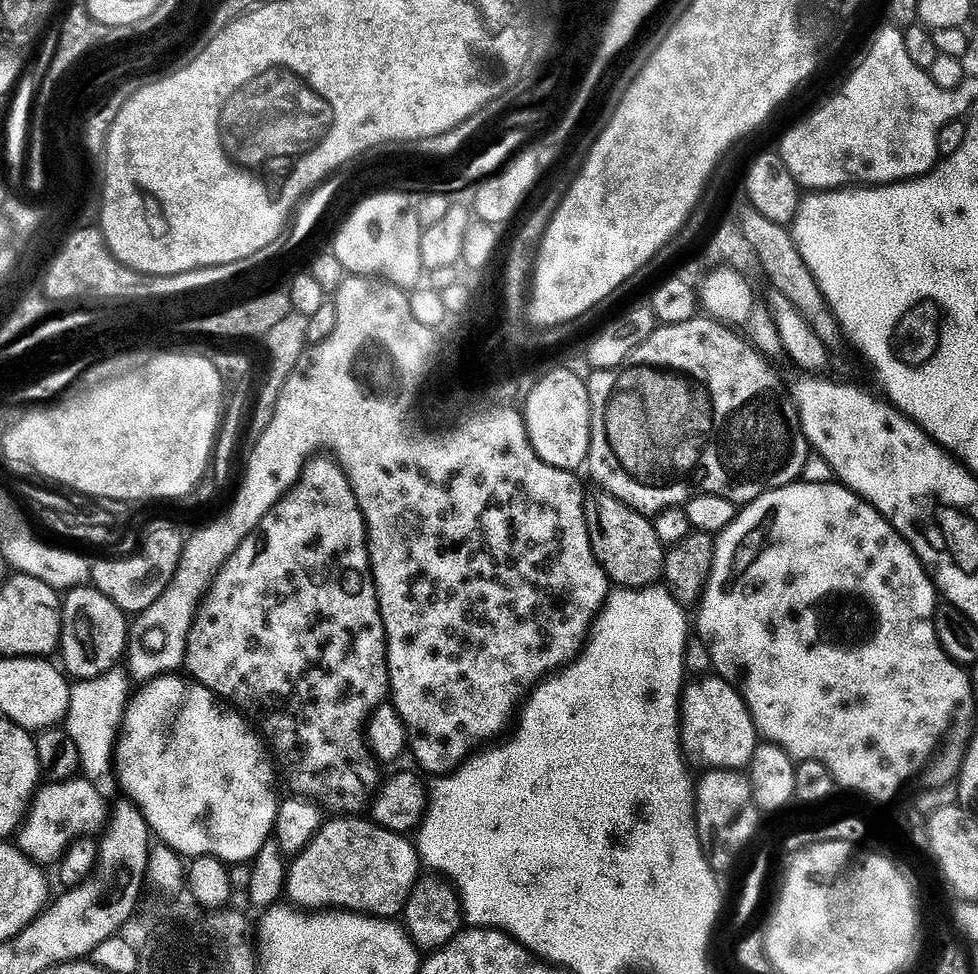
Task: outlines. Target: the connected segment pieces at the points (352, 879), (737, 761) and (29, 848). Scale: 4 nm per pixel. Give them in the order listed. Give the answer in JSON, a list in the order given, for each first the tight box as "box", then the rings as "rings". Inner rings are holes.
[{"box":[286,819,422,918],"rings":[[[371,819],[365,820],[332,820],[321,824],[320,831],[316,833],[315,838],[303,848],[299,849],[297,860],[291,861],[288,870],[288,883],[286,885],[286,896],[293,905],[299,906],[304,910],[343,910],[345,912],[354,912],[357,914],[367,914],[369,916],[378,916],[381,918],[396,918],[403,913],[404,907],[408,905],[410,894],[416,888],[416,881],[422,876],[422,861],[420,853],[416,851],[415,843],[407,835],[391,832],[380,827],[379,824]]]},{"box":[691,680,758,770],"rings":[[[708,680],[693,692],[691,689],[692,724],[704,735],[704,756],[712,768],[744,770],[751,765],[758,747],[756,719],[748,709],[748,701],[744,699],[741,689],[724,680]]]},{"box":[18,778,110,866],"rings":[[[87,778],[48,782],[37,791],[28,815],[19,829],[18,847],[25,856],[41,866],[55,865],[82,836],[96,834],[105,827],[110,815],[95,783]]]}]

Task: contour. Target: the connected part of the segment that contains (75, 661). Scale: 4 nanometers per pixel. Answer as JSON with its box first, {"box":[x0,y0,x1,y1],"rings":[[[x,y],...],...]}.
{"box":[60,585,130,681],"rings":[[[84,585],[71,589],[63,599],[63,634],[61,636],[60,655],[64,658],[63,667],[69,677],[75,681],[103,679],[123,661],[127,653],[130,622],[127,613],[123,612],[111,598],[102,594],[94,586]]]}

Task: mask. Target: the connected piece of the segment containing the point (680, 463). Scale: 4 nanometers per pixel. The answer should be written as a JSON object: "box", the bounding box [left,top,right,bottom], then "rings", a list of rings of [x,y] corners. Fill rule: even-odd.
{"box":[586,318,810,514],"rings":[[[697,318],[690,322],[681,324],[665,324],[657,327],[654,334],[644,344],[638,353],[638,361],[629,363],[623,368],[618,368],[610,372],[593,371],[592,377],[587,377],[586,383],[590,402],[592,403],[592,447],[595,459],[600,459],[604,463],[604,469],[600,472],[600,480],[605,489],[617,496],[619,500],[624,500],[638,511],[645,514],[660,512],[663,508],[676,508],[687,505],[694,496],[699,496],[705,492],[715,496],[726,496],[733,500],[737,506],[749,504],[751,500],[759,498],[763,492],[769,488],[781,488],[787,484],[795,484],[801,479],[804,467],[808,464],[810,457],[810,445],[806,434],[802,430],[800,415],[796,409],[796,403],[792,400],[792,393],[780,381],[780,376],[768,365],[768,360],[752,344],[747,344],[739,336],[735,327],[729,326],[715,318],[703,320]]]}

